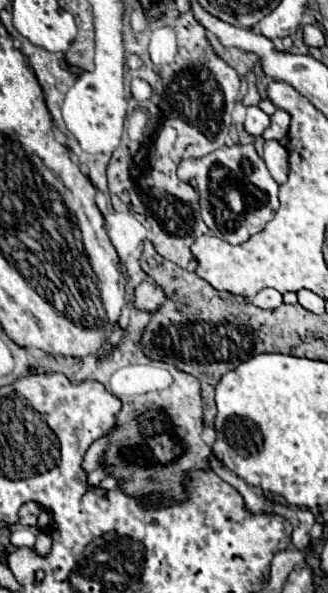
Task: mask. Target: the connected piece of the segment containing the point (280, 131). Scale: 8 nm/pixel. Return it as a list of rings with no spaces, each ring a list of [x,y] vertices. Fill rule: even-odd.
[[[276,111],[274,115],[270,115],[270,127],[266,127],[262,137],[280,141],[288,131],[288,123],[290,123],[290,115],[286,115],[286,111]]]

